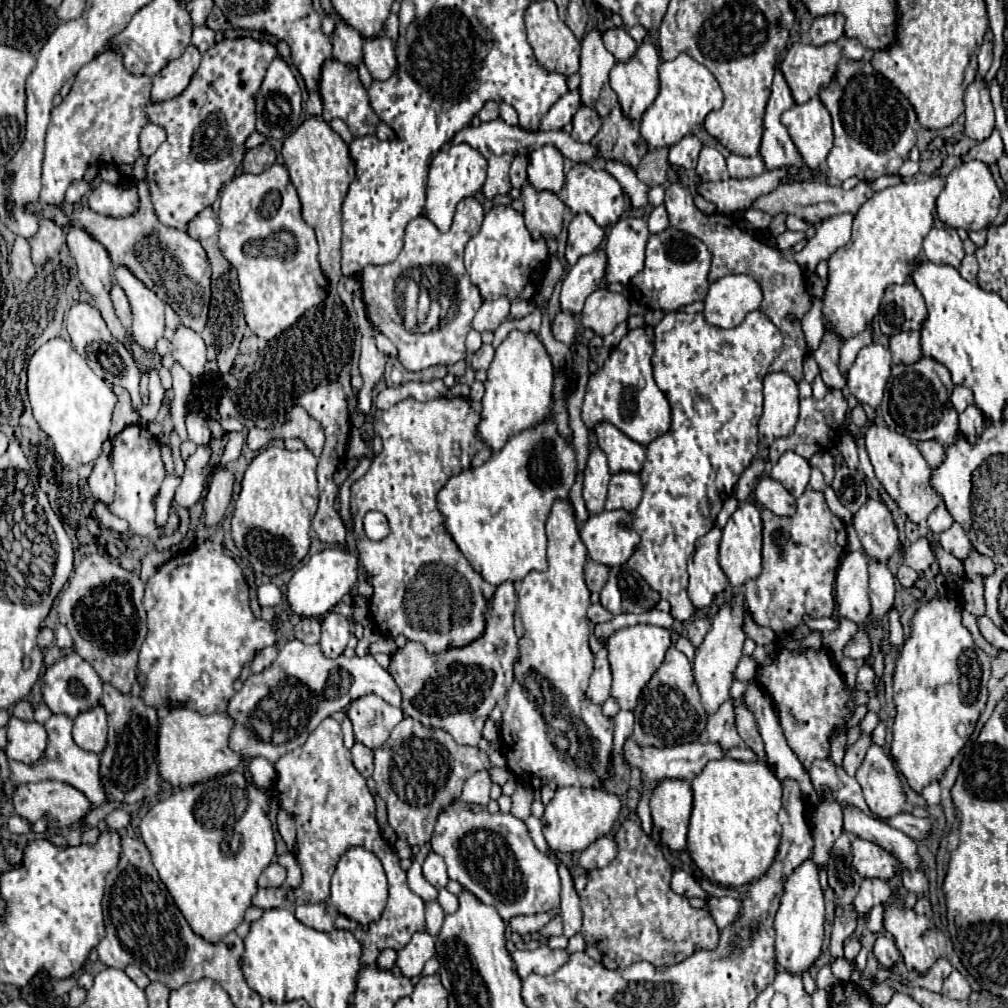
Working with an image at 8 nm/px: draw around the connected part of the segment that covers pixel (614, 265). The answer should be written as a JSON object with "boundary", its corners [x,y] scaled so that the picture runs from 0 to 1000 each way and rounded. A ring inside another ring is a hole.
{"boundary":[[[616,216],[602,232],[600,252],[602,268],[600,276],[604,280],[616,280],[618,284],[638,268],[640,242],[644,236],[644,226],[640,216]]]}

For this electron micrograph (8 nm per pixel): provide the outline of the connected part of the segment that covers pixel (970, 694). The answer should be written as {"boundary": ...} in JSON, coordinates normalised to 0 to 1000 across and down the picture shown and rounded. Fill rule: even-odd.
{"boundary":[[[930,593],[920,599],[914,599],[904,617],[904,633],[898,635],[894,643],[894,653],[890,655],[890,663],[886,669],[888,683],[888,718],[886,718],[886,736],[884,750],[888,760],[898,770],[900,778],[914,786],[924,776],[932,776],[941,762],[943,754],[957,740],[963,730],[967,716],[971,712],[971,704],[977,702],[979,696],[979,675],[983,671],[983,653],[977,649],[963,633],[959,623],[953,619],[949,593]],[[957,718],[957,728],[949,728],[949,720]]]}

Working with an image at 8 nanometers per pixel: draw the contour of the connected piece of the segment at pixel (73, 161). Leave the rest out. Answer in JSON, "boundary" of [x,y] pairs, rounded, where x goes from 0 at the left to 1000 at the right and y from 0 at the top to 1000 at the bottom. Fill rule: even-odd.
{"boundary":[[[102,52],[82,65],[61,105],[53,107],[45,137],[43,188],[41,200],[61,204],[64,188],[72,179],[80,179],[90,163],[132,163],[138,151],[138,131],[146,123],[142,105],[148,99],[150,77],[128,73],[114,52]]]}

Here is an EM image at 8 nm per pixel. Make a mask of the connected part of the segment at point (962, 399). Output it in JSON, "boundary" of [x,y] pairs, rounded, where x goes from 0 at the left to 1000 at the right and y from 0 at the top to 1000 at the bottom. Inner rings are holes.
{"boundary":[[[947,383],[943,389],[943,399],[949,409],[955,409],[961,401],[965,401],[965,389],[959,383]]]}

